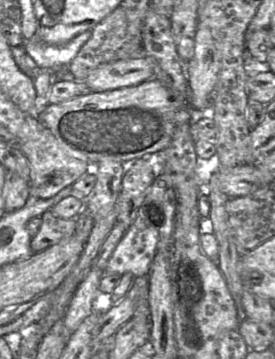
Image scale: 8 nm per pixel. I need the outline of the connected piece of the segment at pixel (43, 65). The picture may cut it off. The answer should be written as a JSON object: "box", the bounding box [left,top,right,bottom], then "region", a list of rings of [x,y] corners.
{"box":[24,30,92,71],"region":[[[87,30],[63,45],[52,45],[33,38],[25,42],[24,48],[40,69],[53,71],[67,67],[91,34],[92,31]]]}

